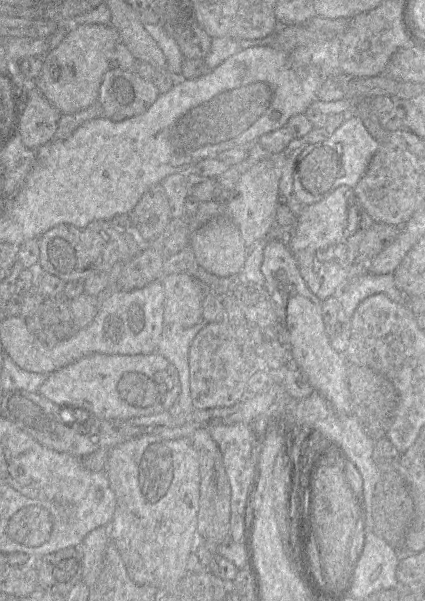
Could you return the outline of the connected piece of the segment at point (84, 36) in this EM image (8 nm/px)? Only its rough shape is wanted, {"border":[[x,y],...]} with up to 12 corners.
{"border":[[74,25],[37,87],[61,114],[98,101],[119,35]]}

